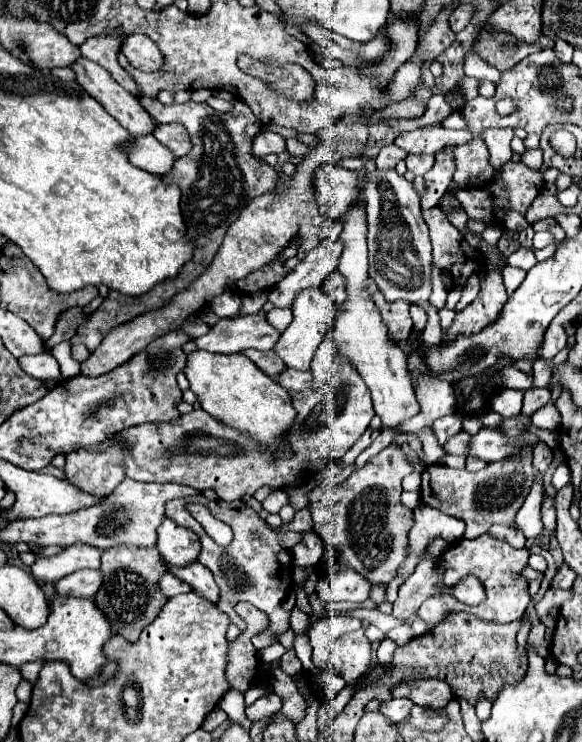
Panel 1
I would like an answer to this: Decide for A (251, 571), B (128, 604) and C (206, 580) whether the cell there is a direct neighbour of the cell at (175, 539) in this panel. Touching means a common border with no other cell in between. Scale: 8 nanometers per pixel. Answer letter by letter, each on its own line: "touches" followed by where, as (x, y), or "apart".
A: touches (189, 528)
B: touches (159, 552)
C: touches (182, 566)

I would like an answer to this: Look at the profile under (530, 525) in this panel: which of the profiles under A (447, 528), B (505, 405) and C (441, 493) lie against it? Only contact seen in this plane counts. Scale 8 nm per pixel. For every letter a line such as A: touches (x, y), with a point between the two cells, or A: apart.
A: apart
B: apart
C: touches (525, 498)

